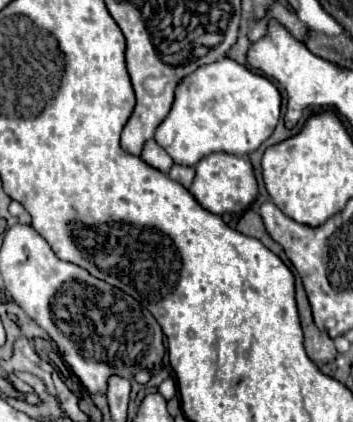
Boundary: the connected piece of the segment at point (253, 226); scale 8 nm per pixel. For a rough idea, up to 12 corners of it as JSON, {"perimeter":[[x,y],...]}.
{"perimeter":[[248,210],[238,226],[242,234],[258,238],[268,250],[284,254],[258,212]]}

